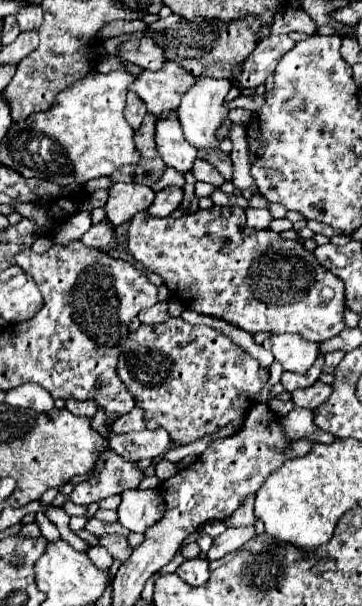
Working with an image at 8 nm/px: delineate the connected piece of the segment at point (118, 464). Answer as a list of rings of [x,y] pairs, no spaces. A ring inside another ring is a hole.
[[[106,445],[106,451],[98,457],[94,475],[74,487],[74,491],[70,493],[70,501],[78,505],[98,503],[104,497],[120,495],[126,489],[136,489],[142,479],[142,469],[136,463],[122,459]]]

